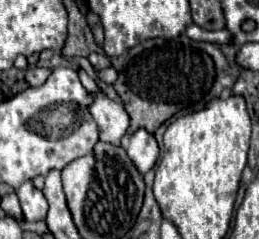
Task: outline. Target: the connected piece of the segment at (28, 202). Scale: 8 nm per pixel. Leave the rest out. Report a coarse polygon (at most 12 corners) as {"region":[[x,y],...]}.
{"region":[[32,181],[16,189],[26,221],[44,221],[48,201]]}

